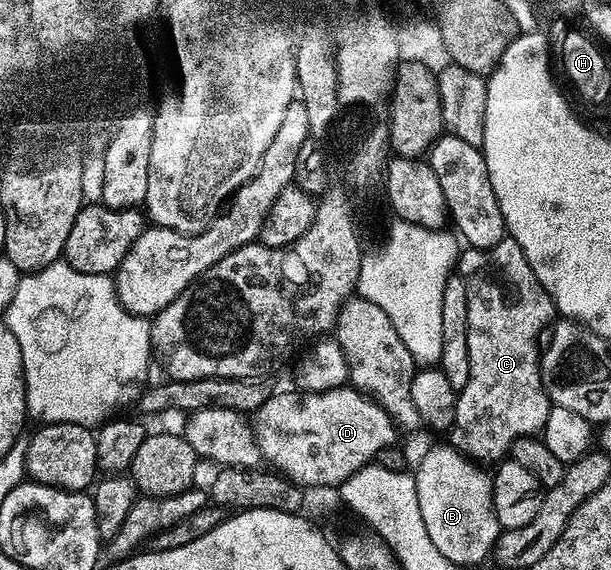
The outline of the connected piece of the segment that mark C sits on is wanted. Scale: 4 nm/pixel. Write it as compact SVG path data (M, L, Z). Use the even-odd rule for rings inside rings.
M505 237L498 241L498 245L485 251L465 250L458 260L458 271L468 280L466 317L470 381L466 381L466 385L456 397L456 422L450 428L450 443L469 461L475 461L480 465L496 465L511 452L519 439L539 436L548 420L550 404L540 377L540 342L546 328L553 322L557 309L552 303L550 293L546 293L538 277L534 277L534 269L530 269L526 253L522 253L518 241L510 237Z

